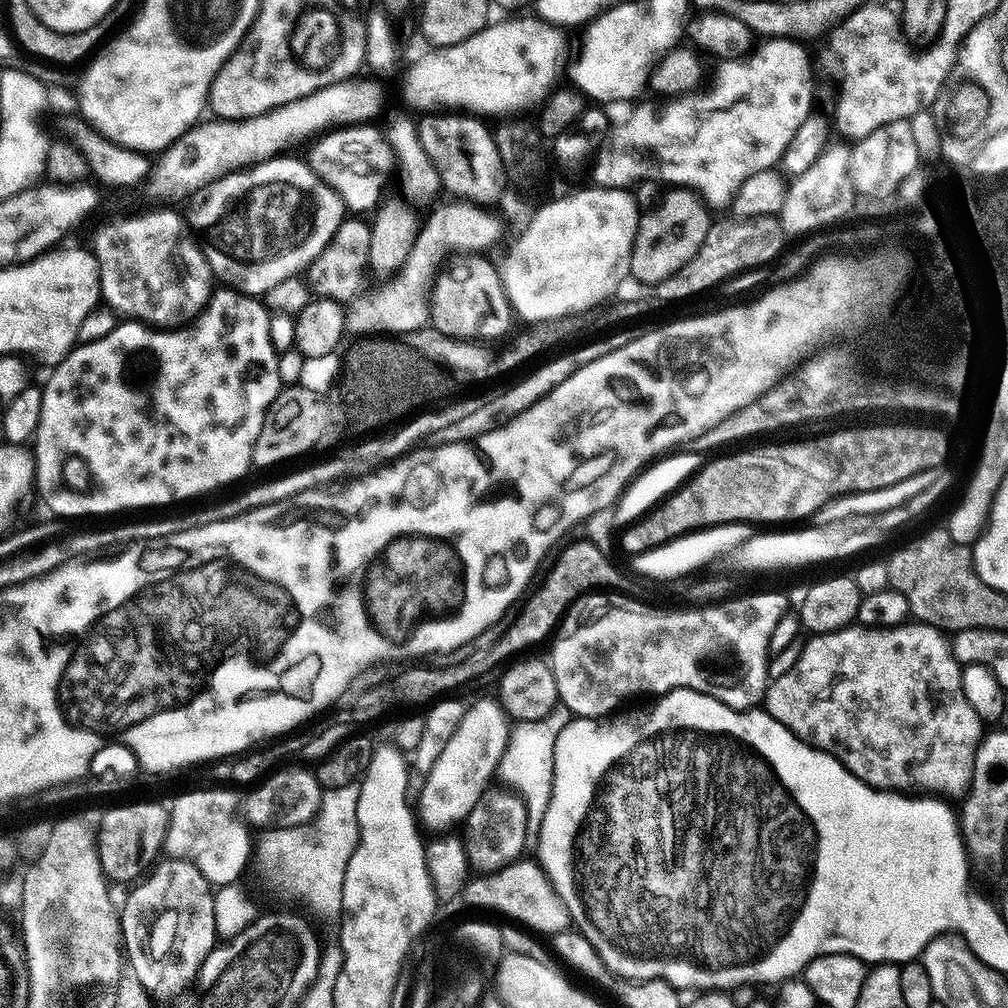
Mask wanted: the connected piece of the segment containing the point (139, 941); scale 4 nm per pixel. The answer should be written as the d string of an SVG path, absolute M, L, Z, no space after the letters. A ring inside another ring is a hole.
M164 858L132 890L133 892L124 900L124 908L122 904L118 912L127 967L128 964L132 967L131 975L144 987L149 997L176 996L191 980L197 979L205 958L217 947L213 885L209 884L202 870L198 870L198 866L194 866L189 860Z

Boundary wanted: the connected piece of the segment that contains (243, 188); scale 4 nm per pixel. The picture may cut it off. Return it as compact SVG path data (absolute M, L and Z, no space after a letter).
M273 158L264 160L261 164L254 164L251 168L241 168L238 172L232 172L229 176L224 176L221 180L216 180L213 184L205 184L202 191L192 200L192 209L186 212L186 220L190 225L191 231L198 237L199 243L204 249L204 256L208 259L208 265L212 267L213 277L220 276L225 285L233 286L242 292L247 292L249 296L257 298L263 297L265 292L270 290L270 286L278 286L278 282L286 282L286 278L291 276L300 276L307 269L312 261L318 258L318 254L322 254L322 250L330 242L330 238L334 234L334 230L338 230L338 226L346 218L346 209L344 201L340 195L330 187L330 185L312 169L311 164L300 160L284 160L285 158Z

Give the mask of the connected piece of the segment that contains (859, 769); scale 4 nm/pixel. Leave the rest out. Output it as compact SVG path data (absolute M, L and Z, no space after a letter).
M905 622L896 628L849 626L805 639L796 668L769 683L762 704L799 740L830 754L850 774L874 789L923 790L960 798L972 781L976 747L982 739L982 721L966 702L960 685L961 671L941 629L919 622Z

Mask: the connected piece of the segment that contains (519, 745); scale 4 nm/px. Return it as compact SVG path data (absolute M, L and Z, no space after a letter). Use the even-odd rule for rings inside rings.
M558 706L542 720L526 720L517 723L511 729L508 745L500 759L498 776L505 785L514 789L524 797L524 805L528 811L526 818L526 834L530 838L539 837L542 818L548 809L552 797L552 771L554 770L554 746L558 742L558 734L568 725L570 713L567 708Z

